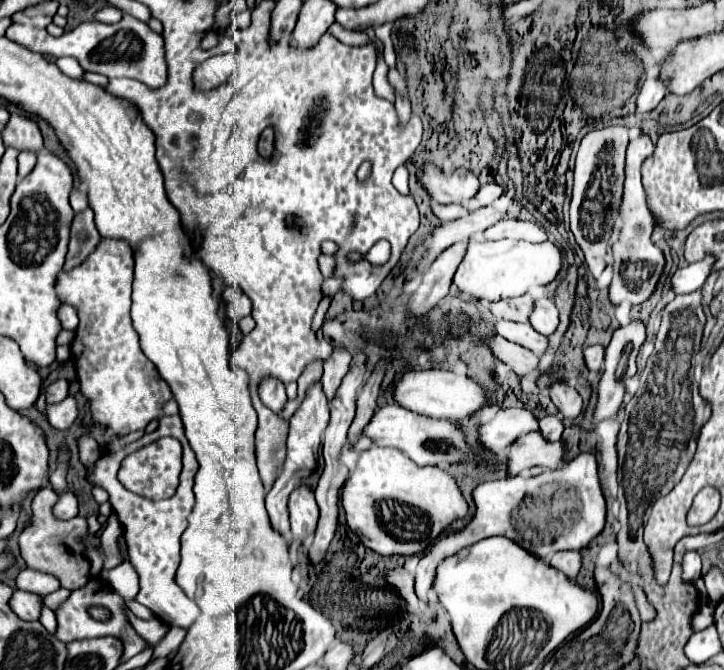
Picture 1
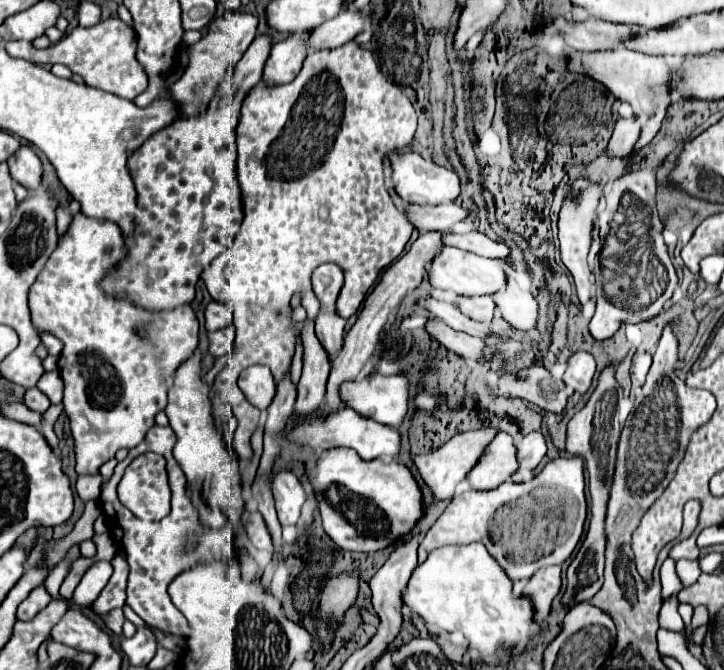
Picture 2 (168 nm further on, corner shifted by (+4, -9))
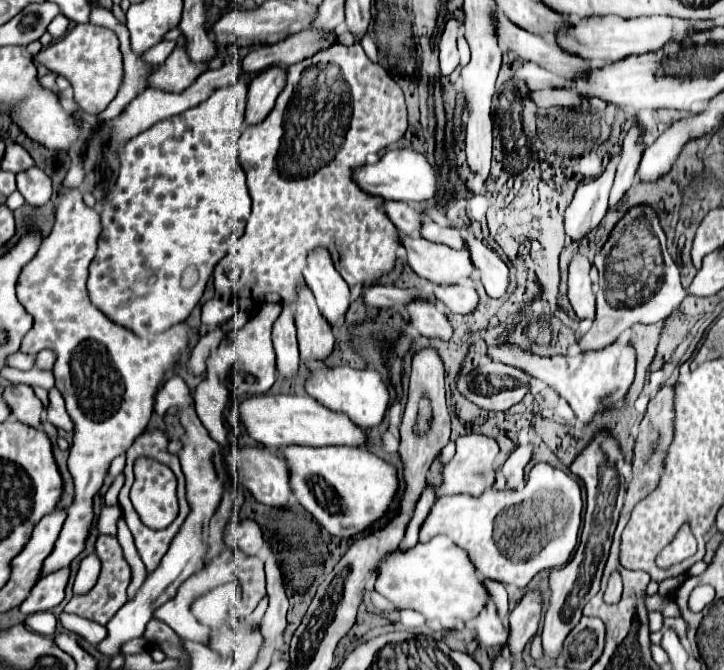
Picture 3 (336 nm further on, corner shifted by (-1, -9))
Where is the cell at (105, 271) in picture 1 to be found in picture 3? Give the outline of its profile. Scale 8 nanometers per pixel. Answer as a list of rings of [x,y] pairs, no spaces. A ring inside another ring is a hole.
[[[69,189],[61,195],[55,217],[53,231],[43,241],[35,259],[25,265],[17,283],[17,297],[35,321],[31,331],[23,337],[21,351],[37,355],[41,349],[53,349],[57,353],[53,367],[55,387],[61,391],[67,413],[75,425],[69,455],[75,501],[67,511],[55,549],[47,555],[47,561],[43,561],[39,577],[53,573],[53,569],[69,567],[83,551],[93,519],[93,495],[101,489],[111,461],[125,453],[145,431],[153,415],[161,381],[175,369],[191,341],[191,327],[187,321],[155,337],[139,337],[139,333],[131,333],[131,329],[123,329],[111,323],[105,313],[99,313],[99,309],[91,305],[85,287],[87,269],[99,243],[99,231],[103,231],[99,213],[83,203],[79,189]]]

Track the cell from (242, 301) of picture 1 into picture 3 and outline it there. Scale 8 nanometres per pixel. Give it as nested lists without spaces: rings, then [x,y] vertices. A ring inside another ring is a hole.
[[[213,297],[211,301],[207,301],[203,305],[203,315],[201,321],[205,327],[217,327],[227,323],[233,317],[233,309],[231,305],[227,305],[221,297]]]

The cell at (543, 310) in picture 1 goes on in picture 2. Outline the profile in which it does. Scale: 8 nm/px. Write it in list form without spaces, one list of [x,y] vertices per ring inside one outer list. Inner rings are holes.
[[[508,283],[506,289],[494,293],[492,299],[496,309],[512,327],[522,331],[534,329],[538,317],[538,305],[528,289],[520,289],[520,285],[514,287]]]

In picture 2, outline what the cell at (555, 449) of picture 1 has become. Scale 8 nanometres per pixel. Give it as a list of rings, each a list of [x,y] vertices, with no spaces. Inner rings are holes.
[[[498,433],[468,473],[468,485],[476,491],[490,491],[508,481],[516,469],[516,445],[508,433]]]

